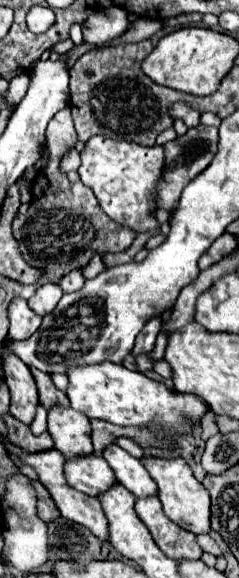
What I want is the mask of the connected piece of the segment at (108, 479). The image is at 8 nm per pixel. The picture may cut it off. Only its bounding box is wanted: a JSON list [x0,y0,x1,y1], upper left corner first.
[65,456,117,498]

